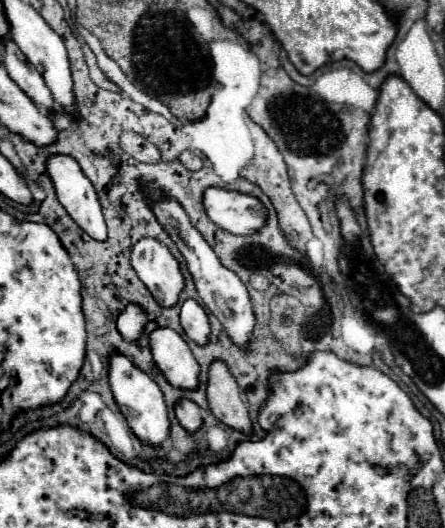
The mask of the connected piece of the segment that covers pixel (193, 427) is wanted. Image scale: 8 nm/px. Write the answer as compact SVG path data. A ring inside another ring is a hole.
M182 399L182 401L176 405L176 417L178 417L180 425L182 425L188 433L196 433L196 431L202 427L202 423L204 423L200 407L198 407L194 401L190 401L190 399Z

